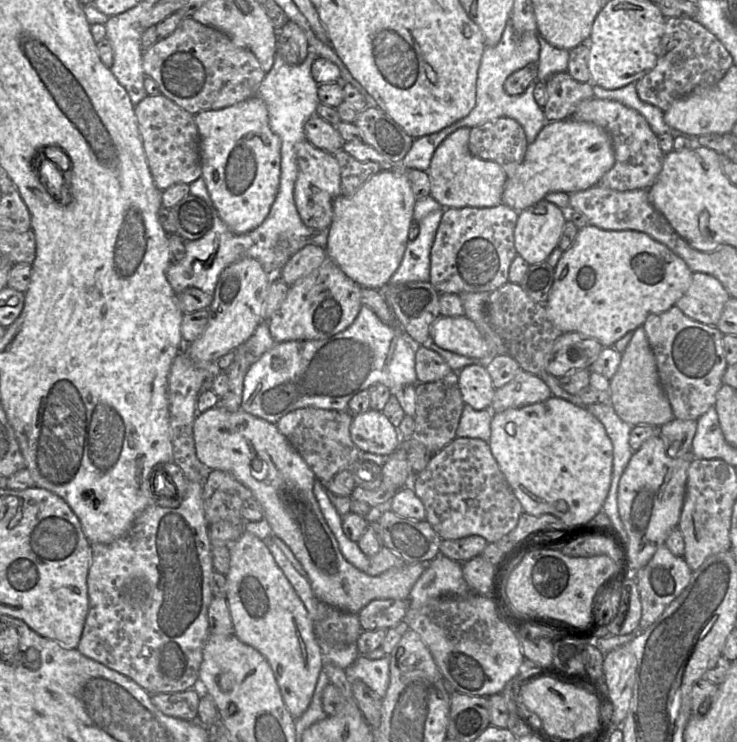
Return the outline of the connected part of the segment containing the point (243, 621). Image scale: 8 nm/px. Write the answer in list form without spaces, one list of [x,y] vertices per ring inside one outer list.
[[[243,531],[239,539],[230,544],[229,551],[230,568],[225,576],[225,598],[234,635],[266,658],[287,710],[293,719],[297,719],[307,710],[323,669],[323,656],[314,624],[300,597],[269,552],[265,540]]]

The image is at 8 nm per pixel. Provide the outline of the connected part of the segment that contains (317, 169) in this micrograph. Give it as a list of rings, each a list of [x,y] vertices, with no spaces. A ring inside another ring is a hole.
[[[304,139],[296,147],[298,177],[294,201],[302,221],[308,227],[327,230],[333,221],[334,201],[341,195],[341,170],[333,154],[317,148]]]

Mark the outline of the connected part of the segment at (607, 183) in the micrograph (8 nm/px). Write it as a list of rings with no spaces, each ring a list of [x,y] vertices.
[[[593,97],[581,101],[572,118],[594,123],[603,128],[611,137],[615,163],[602,177],[599,185],[617,191],[648,190],[653,185],[663,168],[666,154],[659,146],[658,136],[639,112],[614,100]]]

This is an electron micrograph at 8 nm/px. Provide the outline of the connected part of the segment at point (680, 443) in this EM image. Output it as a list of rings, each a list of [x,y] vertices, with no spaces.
[[[674,418],[659,427],[667,454],[679,458],[692,450],[692,442],[697,430],[697,420],[680,420]]]

